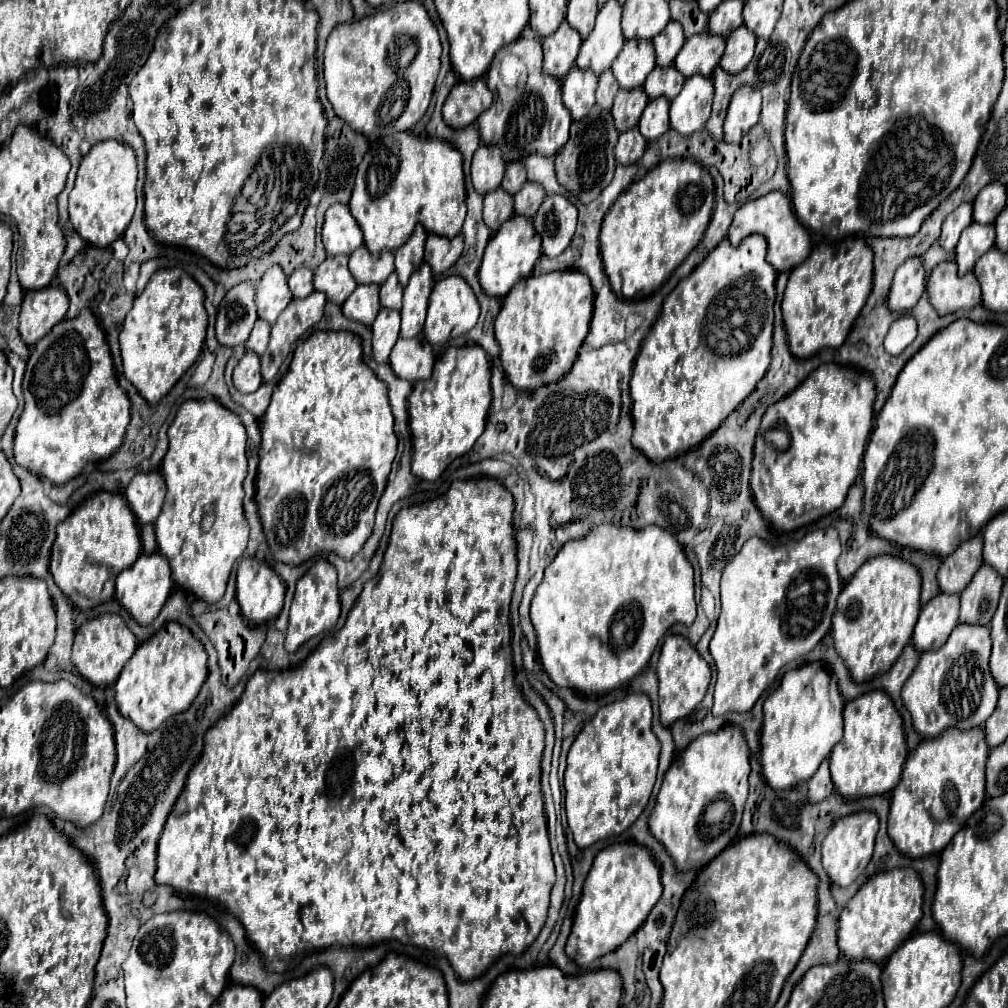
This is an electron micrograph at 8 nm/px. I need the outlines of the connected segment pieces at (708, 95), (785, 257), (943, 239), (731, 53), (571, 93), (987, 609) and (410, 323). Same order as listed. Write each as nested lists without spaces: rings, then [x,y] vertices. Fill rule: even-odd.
[[[692,76],[678,98],[670,104],[670,126],[680,134],[692,134],[706,126],[714,100],[714,84],[710,78]]]
[[[768,192],[762,198],[756,198],[754,202],[746,202],[734,216],[734,222],[728,232],[728,240],[738,246],[742,238],[750,234],[762,234],[768,240],[768,256],[766,260],[774,266],[776,272],[792,270],[798,264],[802,264],[810,254],[810,236],[808,230],[798,222],[792,202],[782,192]]]
[[[960,204],[950,216],[946,216],[942,224],[942,236],[940,236],[940,246],[944,250],[954,250],[956,242],[960,238],[960,232],[972,222],[972,204]]]
[[[740,26],[726,38],[726,52],[720,60],[720,66],[730,74],[738,74],[752,60],[754,46],[756,34],[750,32],[746,26]]]
[[[572,68],[562,84],[562,102],[570,110],[574,120],[580,120],[594,106],[594,92],[598,86],[598,76],[592,70]]]
[[[982,564],[960,594],[960,622],[988,626],[996,612],[1002,584],[1004,578],[992,566]]]
[[[426,262],[414,270],[410,276],[410,282],[404,288],[404,302],[402,302],[402,338],[414,338],[422,332],[424,320],[426,320],[426,310],[428,310],[428,298],[432,292],[434,276],[432,270]]]

